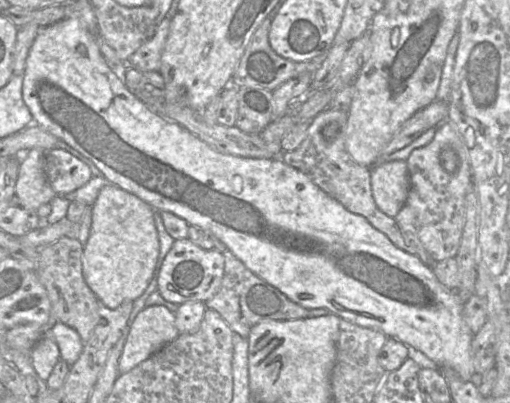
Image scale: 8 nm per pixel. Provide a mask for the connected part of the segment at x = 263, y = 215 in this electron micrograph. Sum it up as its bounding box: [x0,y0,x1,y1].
[22,18,475,381]

